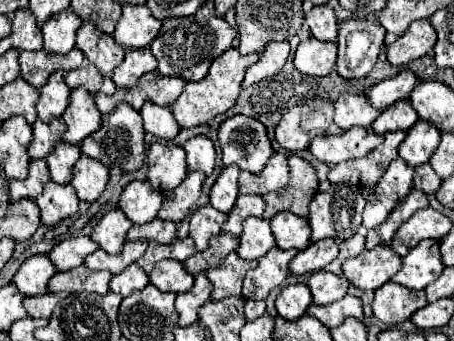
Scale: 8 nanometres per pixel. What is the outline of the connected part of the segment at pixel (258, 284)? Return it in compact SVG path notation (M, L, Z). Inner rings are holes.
M278 247L270 249L264 257L258 259L258 267L246 273L244 279L244 299L266 299L268 293L282 285L290 275L288 263L298 251L282 251Z

